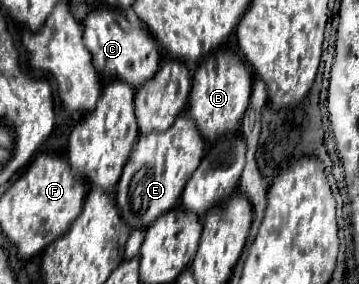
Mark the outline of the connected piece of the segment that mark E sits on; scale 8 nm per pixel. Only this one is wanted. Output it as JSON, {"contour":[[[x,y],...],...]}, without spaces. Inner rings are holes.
{"contour":[[[179,115],[177,121],[165,131],[155,135],[139,135],[135,151],[125,165],[121,181],[117,185],[117,207],[121,211],[123,221],[131,229],[147,229],[159,215],[175,209],[179,205],[185,183],[199,167],[205,153],[205,141],[197,129],[193,129],[193,121],[187,115]]]}

